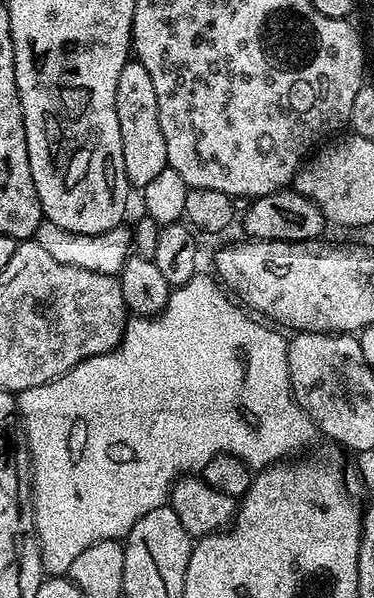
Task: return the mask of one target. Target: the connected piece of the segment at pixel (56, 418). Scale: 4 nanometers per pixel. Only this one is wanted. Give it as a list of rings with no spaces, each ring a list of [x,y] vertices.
[[[197,273],[188,283],[172,290],[169,301],[160,315],[132,318],[123,331],[121,341],[109,353],[89,357],[78,363],[73,369],[69,369],[61,377],[57,377],[45,385],[37,385],[33,389],[18,392],[19,417],[27,437],[27,450],[31,452],[29,482],[31,504],[35,507],[35,534],[39,536],[39,552],[43,570],[48,576],[66,576],[73,565],[73,557],[85,553],[85,549],[89,549],[89,545],[97,545],[97,541],[126,540],[133,525],[137,525],[137,521],[141,517],[145,517],[145,513],[153,513],[153,509],[162,507],[168,502],[171,485],[176,479],[202,472],[204,465],[214,455],[224,453],[236,455],[238,459],[245,461],[248,467],[262,469],[302,452],[299,450],[311,438],[316,438],[315,424],[301,409],[301,405],[297,405],[291,392],[287,339],[284,336],[279,336],[280,332],[274,326],[252,317],[238,302],[228,298],[221,290],[220,284],[210,274],[208,275]]]

